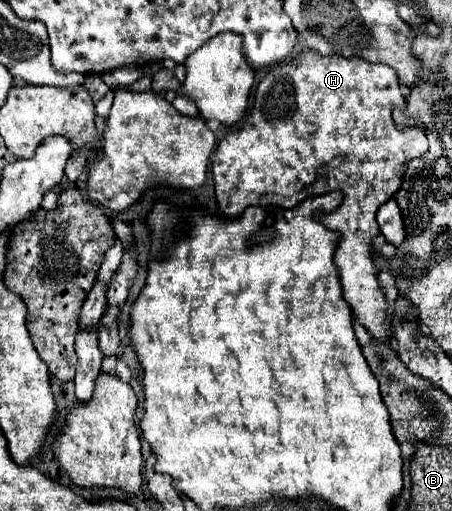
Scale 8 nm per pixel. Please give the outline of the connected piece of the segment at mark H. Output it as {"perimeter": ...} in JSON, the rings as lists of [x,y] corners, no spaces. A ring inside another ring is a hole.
{"perimeter":[[[305,50],[293,60],[275,64],[267,76],[259,82],[255,90],[255,102],[251,112],[243,118],[237,128],[231,128],[219,142],[213,156],[213,180],[215,196],[221,214],[227,218],[237,218],[249,206],[277,206],[293,208],[311,194],[323,194],[339,190],[343,194],[343,204],[321,218],[327,228],[339,232],[339,244],[335,250],[335,268],[343,286],[343,298],[349,302],[353,314],[359,322],[379,340],[389,336],[387,318],[409,318],[417,320],[415,308],[405,298],[387,302],[385,294],[377,282],[377,272],[371,260],[371,238],[379,234],[379,224],[375,212],[399,190],[405,162],[421,156],[427,150],[425,128],[419,122],[407,130],[399,130],[391,118],[391,110],[399,106],[405,108],[405,98],[401,94],[399,78],[395,70],[385,64],[371,64],[359,60],[359,56],[321,56],[315,50]]]}

